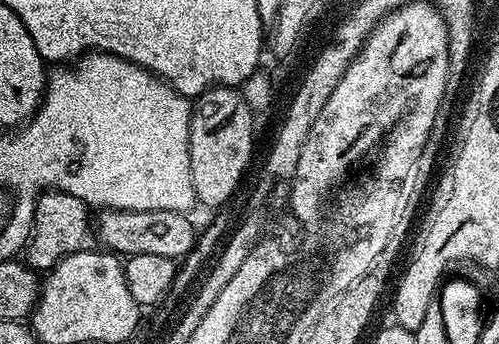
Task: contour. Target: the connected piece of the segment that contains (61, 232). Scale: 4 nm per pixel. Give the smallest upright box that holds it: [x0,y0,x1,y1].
[24,190,96,272]

